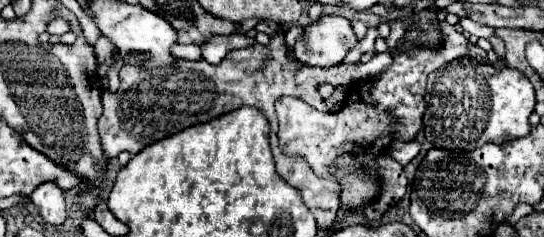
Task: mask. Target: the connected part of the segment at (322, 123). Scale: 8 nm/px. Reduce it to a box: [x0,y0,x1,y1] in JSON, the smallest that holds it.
[276,22,486,210]

